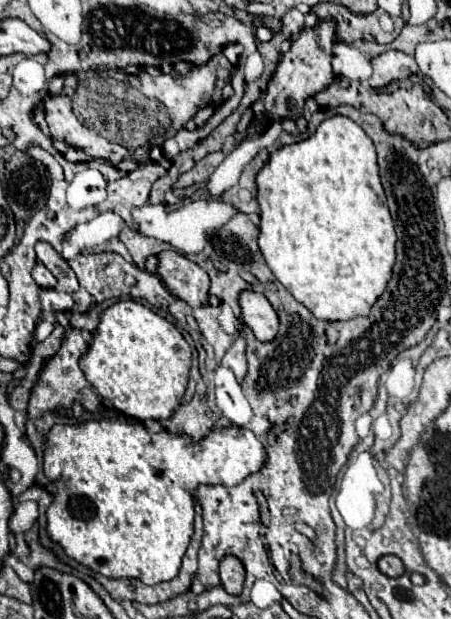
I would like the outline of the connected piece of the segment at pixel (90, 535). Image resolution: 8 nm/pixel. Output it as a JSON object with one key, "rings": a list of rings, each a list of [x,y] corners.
{"rings":[[[103,419],[103,421],[85,421],[81,425],[55,425],[45,441],[45,475],[57,485],[55,501],[47,509],[47,531],[53,541],[61,543],[65,553],[73,557],[77,563],[91,567],[95,573],[103,573],[113,579],[121,577],[135,577],[143,581],[145,585],[157,585],[161,581],[171,581],[181,565],[181,559],[187,551],[187,545],[193,535],[193,517],[195,517],[195,501],[193,501],[193,491],[199,485],[237,485],[241,483],[247,475],[257,473],[263,463],[267,461],[267,451],[261,445],[261,441],[245,427],[223,427],[223,429],[213,429],[205,439],[199,443],[193,443],[187,435],[175,435],[165,429],[161,431],[149,431],[143,423],[121,423],[119,419]]]}

